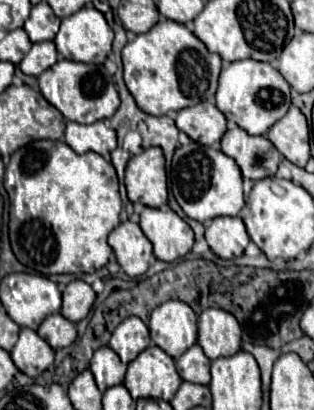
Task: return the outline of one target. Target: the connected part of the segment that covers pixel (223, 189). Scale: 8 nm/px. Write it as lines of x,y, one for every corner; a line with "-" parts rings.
190,143
186,147
178,147
172,159
170,171
172,195
176,197
182,211
200,223
208,223
214,217
236,217
244,207
242,193
242,175
234,159
226,157
222,151
214,151
212,147
204,147
198,143

